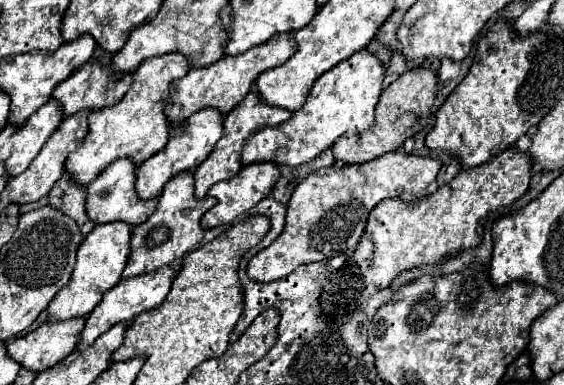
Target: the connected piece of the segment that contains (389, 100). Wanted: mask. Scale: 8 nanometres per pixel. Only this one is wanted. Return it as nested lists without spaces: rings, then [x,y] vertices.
[[[415,67],[411,71],[405,71],[397,81],[393,81],[381,95],[379,103],[377,103],[377,121],[375,125],[367,131],[367,133],[359,133],[359,137],[355,135],[347,135],[347,137],[339,137],[339,141],[335,141],[333,145],[333,153],[337,161],[343,163],[365,163],[371,159],[377,159],[389,151],[399,149],[405,139],[413,137],[417,131],[421,131],[427,121],[429,121],[429,113],[437,95],[437,85],[439,85],[439,77],[433,69],[429,67]]]

